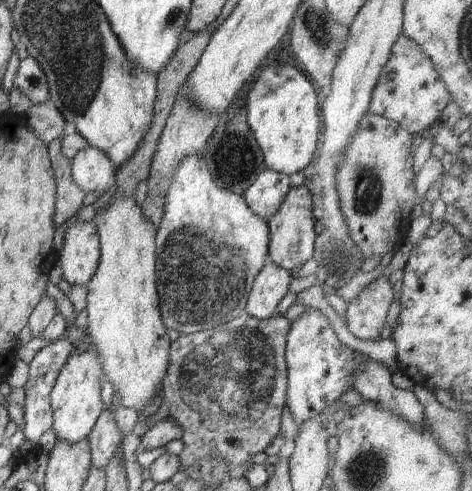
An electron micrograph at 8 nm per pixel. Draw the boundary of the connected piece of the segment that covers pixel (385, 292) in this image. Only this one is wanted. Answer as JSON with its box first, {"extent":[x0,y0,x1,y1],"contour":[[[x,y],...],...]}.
{"extent":[345,274,394,340],"contour":[[[387,274],[374,279],[347,303],[345,318],[348,330],[360,340],[378,340],[393,300],[394,292]]]}

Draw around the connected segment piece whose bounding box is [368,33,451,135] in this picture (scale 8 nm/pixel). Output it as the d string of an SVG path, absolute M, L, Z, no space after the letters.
M402 33L392 45L372 91L369 113L383 116L403 126L411 135L438 123L439 116L451 101L447 86L436 72L432 59L422 47Z

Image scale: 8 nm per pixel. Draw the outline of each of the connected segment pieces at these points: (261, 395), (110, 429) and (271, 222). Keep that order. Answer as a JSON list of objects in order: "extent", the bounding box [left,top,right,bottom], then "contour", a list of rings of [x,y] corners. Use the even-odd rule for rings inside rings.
[{"extent":[133,310,290,472],"contour":[[[246,310],[235,319],[219,325],[218,327],[212,327],[205,331],[198,331],[189,335],[180,335],[176,340],[171,341],[170,348],[168,349],[169,365],[161,382],[161,388],[163,395],[161,396],[160,408],[156,411],[156,414],[145,421],[138,420],[134,426],[133,433],[136,436],[141,437],[154,423],[161,419],[172,419],[176,421],[183,428],[183,437],[181,438],[184,443],[183,451],[181,452],[179,459],[181,460],[182,469],[196,472],[203,466],[208,466],[209,456],[218,457],[224,459],[231,468],[237,467],[239,464],[246,464],[252,455],[258,454],[258,452],[264,452],[264,449],[272,442],[272,439],[281,430],[281,416],[282,409],[286,404],[287,399],[287,366],[285,361],[285,348],[286,348],[286,333],[288,332],[290,321],[280,314],[276,314],[267,319],[259,319],[250,316]],[[192,354],[194,354],[194,378],[192,378],[192,390],[190,390],[190,374],[192,374]]]},{"extent":[87,406,121,469],"contour":[[[105,406],[94,428],[87,436],[94,468],[102,469],[109,463],[121,443],[121,435],[114,421],[116,410]]]},{"extent":[266,185,316,272],"contour":[[[306,185],[291,186],[284,197],[284,202],[281,202],[278,210],[266,220],[270,231],[268,259],[289,272],[292,268],[301,267],[307,260],[313,258],[314,254],[316,235],[313,202],[308,189]]]}]

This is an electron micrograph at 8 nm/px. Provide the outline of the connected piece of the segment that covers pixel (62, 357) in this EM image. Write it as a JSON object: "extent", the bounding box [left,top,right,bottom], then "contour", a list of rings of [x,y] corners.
{"extent":[23,339,73,445],"contour":[[[70,339],[58,340],[50,343],[40,349],[34,356],[29,365],[30,376],[25,386],[25,411],[24,411],[24,428],[23,433],[25,440],[37,445],[37,442],[46,432],[53,427],[53,410],[51,407],[51,392],[56,382],[56,378],[62,370],[65,360],[68,360],[69,354],[73,351],[72,341]]]}

